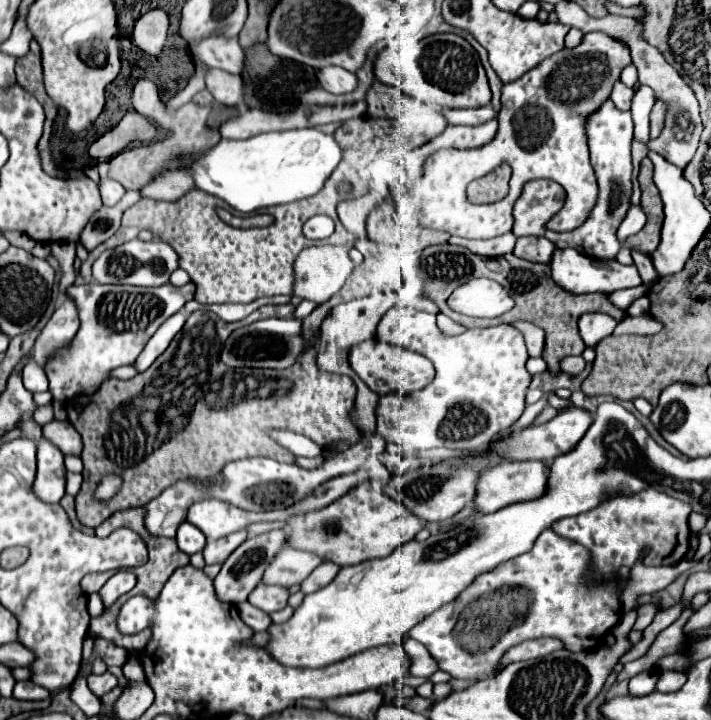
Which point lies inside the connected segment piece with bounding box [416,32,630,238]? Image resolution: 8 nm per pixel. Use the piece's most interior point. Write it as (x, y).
(541, 135)

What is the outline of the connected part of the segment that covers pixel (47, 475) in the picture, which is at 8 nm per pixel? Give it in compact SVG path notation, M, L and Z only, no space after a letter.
M48 440L38 442L38 474L34 482L34 494L44 502L60 502L66 488L64 456Z

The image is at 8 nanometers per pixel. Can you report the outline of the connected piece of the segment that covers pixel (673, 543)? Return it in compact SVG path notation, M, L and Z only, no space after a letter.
M642 490L638 494L620 494L610 500L600 502L594 510L572 518L560 518L552 524L552 530L564 538L572 538L582 546L588 546L596 570L596 578L616 578L620 566L634 566L642 550L648 548L650 554L642 558L648 566L662 566L664 560L676 550L676 562L680 562L688 552L688 514L692 506L688 502L676 500L658 490Z

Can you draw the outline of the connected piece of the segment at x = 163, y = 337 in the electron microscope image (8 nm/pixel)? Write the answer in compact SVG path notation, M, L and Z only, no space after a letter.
M178 314L178 322L164 322L158 330L156 330L156 334L148 340L148 344L144 346L144 350L140 352L140 356L138 356L138 360L132 364L134 368L136 368L136 372L144 372L146 368L150 368L150 364L168 348L168 344L170 344L170 340L174 338L174 334L184 326L184 322L186 322L186 316L184 314Z

